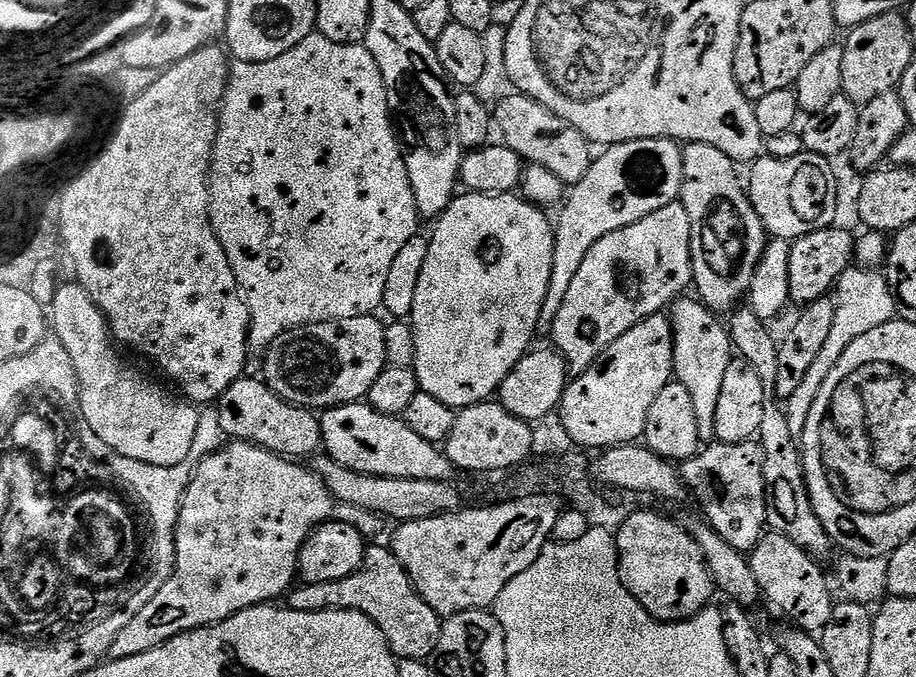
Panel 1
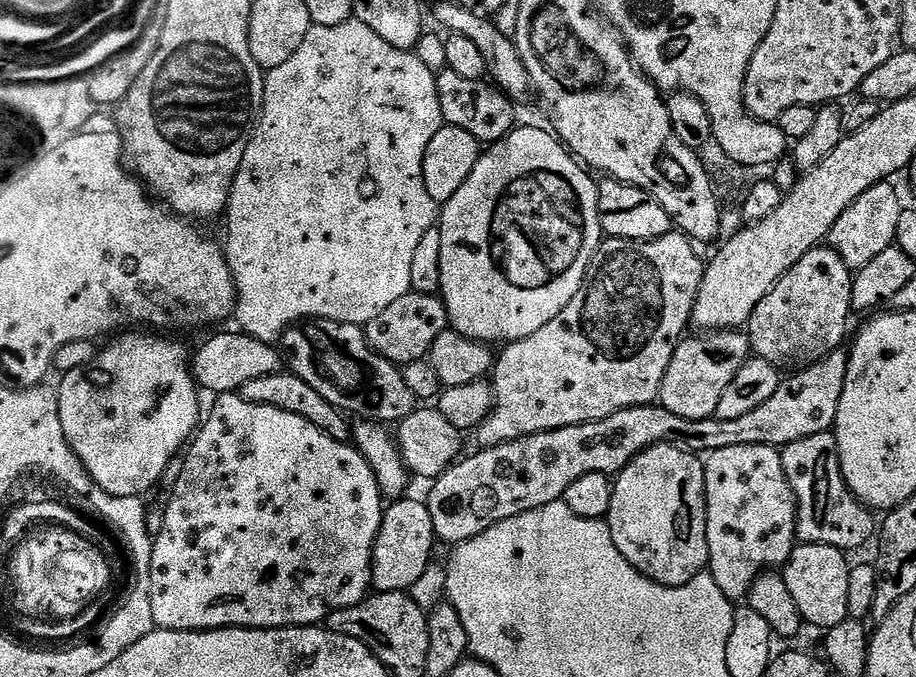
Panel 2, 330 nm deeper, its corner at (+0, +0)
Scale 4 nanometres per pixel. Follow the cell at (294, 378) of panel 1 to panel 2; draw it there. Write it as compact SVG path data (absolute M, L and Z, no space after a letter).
M410 291L371 320L366 326L366 335L368 344L379 356L385 356L391 364L403 366L425 359L434 340L448 327L448 311L439 295L427 296Z

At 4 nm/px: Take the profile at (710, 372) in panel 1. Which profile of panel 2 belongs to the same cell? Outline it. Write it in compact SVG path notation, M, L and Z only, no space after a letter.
M771 444L726 446L726 450L709 452L704 466L704 493L708 503L708 563L712 577L728 600L743 601L756 577L765 570L779 569L798 543L796 499L786 478L784 457Z

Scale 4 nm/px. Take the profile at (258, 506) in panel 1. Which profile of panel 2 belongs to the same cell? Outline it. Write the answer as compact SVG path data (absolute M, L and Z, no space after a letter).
M220 394L215 397L215 400L216 405L213 406L212 413L209 416L207 413L206 419L199 425L194 439L187 445L188 457L185 458L184 465L180 468L180 477L177 478L176 485L172 488L172 497L168 500L168 508L163 509L164 525L154 536L152 561L150 562L150 606L154 610L156 628L166 632L210 632L218 628L310 628L323 625L328 617L333 616L335 612L341 612L360 604L370 592L372 547L376 545L378 530L384 521L386 507L385 497L380 494L376 475L372 467L368 465L367 458L360 453L359 448L351 443L343 444L330 438L330 434L326 434L318 426L306 422L306 418L302 418L298 414L290 414L286 410L278 410L274 406L266 406L265 404L252 404L239 394Z

